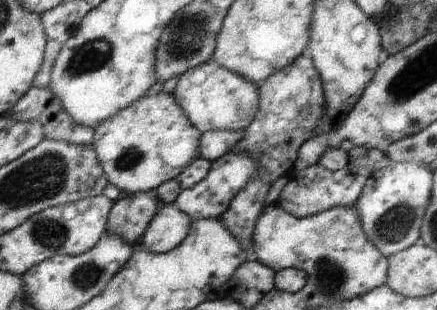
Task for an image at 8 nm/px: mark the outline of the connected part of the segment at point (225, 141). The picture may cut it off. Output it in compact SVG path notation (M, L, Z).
M244 129L202 132L200 141L198 141L198 151L202 158L210 162L216 161L231 152L242 137L244 137Z

